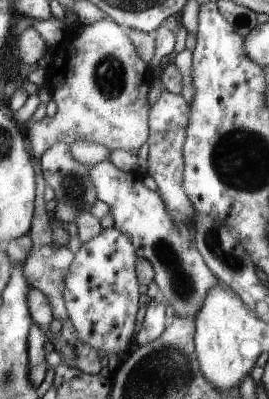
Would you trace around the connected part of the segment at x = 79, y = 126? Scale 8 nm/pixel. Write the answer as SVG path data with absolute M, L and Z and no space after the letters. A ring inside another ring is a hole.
M110 17L90 25L68 26L67 36L55 46L46 45L46 34L42 30L30 28L16 38L16 50L19 68L26 68L41 60L43 55L50 53L51 64L47 75L47 86L57 104L54 117L44 117L33 122L26 129L32 145L32 153L39 160L45 150L55 142L76 143L78 141L95 142L107 146L110 150L124 149L136 151L149 137L148 90L153 83L148 63L138 54L128 30L114 22Z

